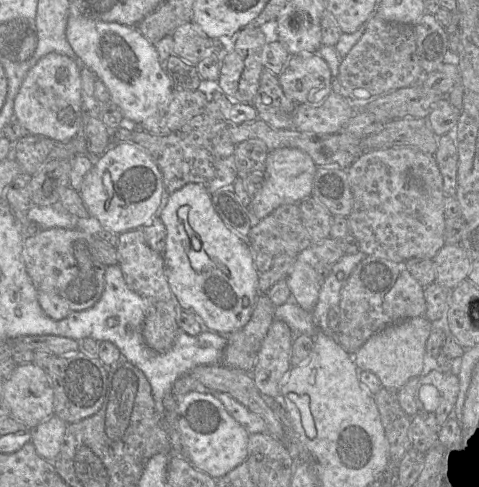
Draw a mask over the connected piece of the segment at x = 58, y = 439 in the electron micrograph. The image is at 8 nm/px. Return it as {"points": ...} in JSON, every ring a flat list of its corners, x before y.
{"points":[[52,415,35,429,31,442,39,456,48,461,54,461,63,443,68,424,56,415]]}

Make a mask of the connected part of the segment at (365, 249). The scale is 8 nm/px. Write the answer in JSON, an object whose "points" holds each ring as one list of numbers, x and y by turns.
{"points":[[412,147,377,149,363,153,347,169,353,196,353,208,347,216,350,234,356,239,359,251,395,263,412,258,434,259,445,245,443,179,433,155]]}

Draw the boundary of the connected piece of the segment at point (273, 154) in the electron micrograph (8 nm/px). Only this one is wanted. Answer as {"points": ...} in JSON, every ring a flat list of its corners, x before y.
{"points":[[288,147,269,151,266,159,263,186,247,206,251,226,257,225,260,220,267,217,281,205,299,204,311,197,316,171,317,166,311,157,298,148]]}

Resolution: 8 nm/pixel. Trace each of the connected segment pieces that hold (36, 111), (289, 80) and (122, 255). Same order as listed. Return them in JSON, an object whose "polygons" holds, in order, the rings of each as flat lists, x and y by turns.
{"polygons":[[[56,52,42,57,23,81,14,102,14,117,30,134,61,142,72,140,83,119,81,67,77,60]],[[317,53,291,55,278,78,284,94,296,105,318,105,332,92,330,68]],[[137,228,121,233,116,244,118,266,127,285,136,293,150,301,173,300,165,274,163,254,153,251,144,238,143,229]]]}

